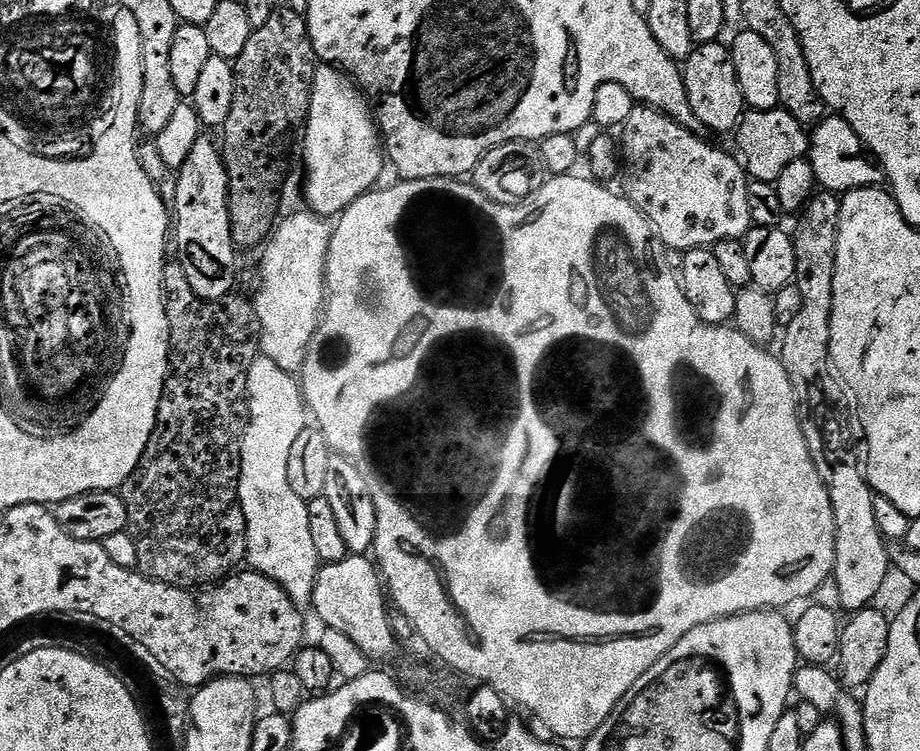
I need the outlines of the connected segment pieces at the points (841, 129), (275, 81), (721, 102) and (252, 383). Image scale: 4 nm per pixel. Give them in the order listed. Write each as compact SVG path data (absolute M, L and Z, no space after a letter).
M838 114L825 115L824 119L811 129L806 159L813 166L817 185L826 192L843 194L851 188L880 186L886 180L883 168L875 159L870 158L860 135L852 129L850 122L846 122Z
M289 8L273 10L263 26L252 29L250 42L234 67L236 101L222 129L222 155L228 172L232 241L244 250L261 247L272 235L281 215L280 191L288 172L288 147L308 123L318 57L314 42L310 42L305 13Z
M724 42L714 44L696 44L687 60L683 61L682 71L684 85L686 86L686 98L690 102L690 110L700 119L701 125L712 132L735 133L736 127L744 117L746 105L742 98L742 90L738 86L738 74L734 74L734 62L729 45Z
M260 354L257 355L256 361L250 366L248 371L248 398L246 401L246 423L244 425L244 434L240 437L240 479L238 481L238 508L244 513L246 518L246 538L248 547L246 549L247 559L252 559L251 567L257 571L265 572L273 580L279 581L288 591L292 601L298 606L307 605L312 599L312 591L316 585L316 573L318 571L318 557L314 550L314 537L310 534L310 514L308 513L308 500L298 495L294 486L288 480L288 463L290 462L290 446L294 444L294 438L300 431L306 427L306 405L304 403L304 394L300 391L299 379L293 373L282 370L278 362L274 362L270 357Z

